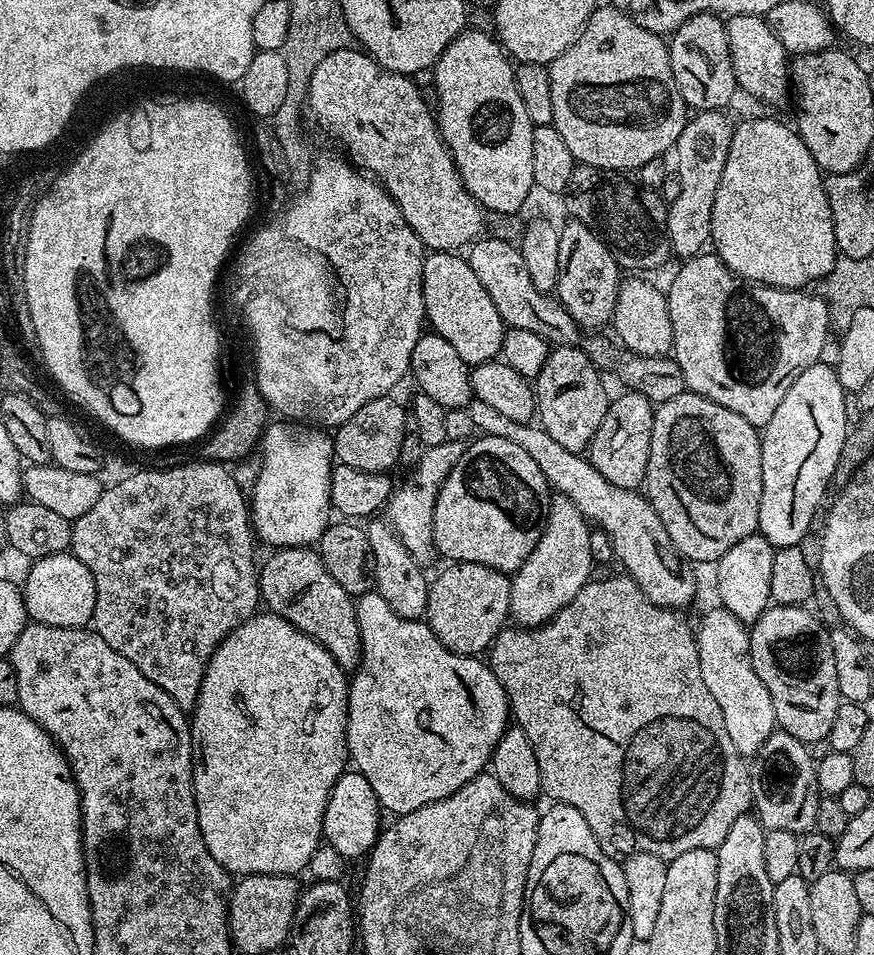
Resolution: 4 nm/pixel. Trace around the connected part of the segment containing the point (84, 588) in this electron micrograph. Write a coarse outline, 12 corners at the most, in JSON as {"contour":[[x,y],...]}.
{"contour":[[71,551],[43,556],[22,580],[29,621],[83,628],[92,572]]}

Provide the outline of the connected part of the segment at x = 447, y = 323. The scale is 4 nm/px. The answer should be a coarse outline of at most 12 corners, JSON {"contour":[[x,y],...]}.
{"contour":[[429,251],[424,315],[470,366],[500,356],[506,331],[456,252]]}

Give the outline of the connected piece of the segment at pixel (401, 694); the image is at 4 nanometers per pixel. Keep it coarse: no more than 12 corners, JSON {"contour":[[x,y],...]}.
{"contour":[[356,600],[348,754],[385,813],[452,796],[510,726],[483,659]]}

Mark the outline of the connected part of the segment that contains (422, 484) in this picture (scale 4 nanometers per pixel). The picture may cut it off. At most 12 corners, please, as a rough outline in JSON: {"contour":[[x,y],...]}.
{"contour":[[463,440],[424,448],[388,499],[386,519],[412,556],[433,551],[434,506]]}

